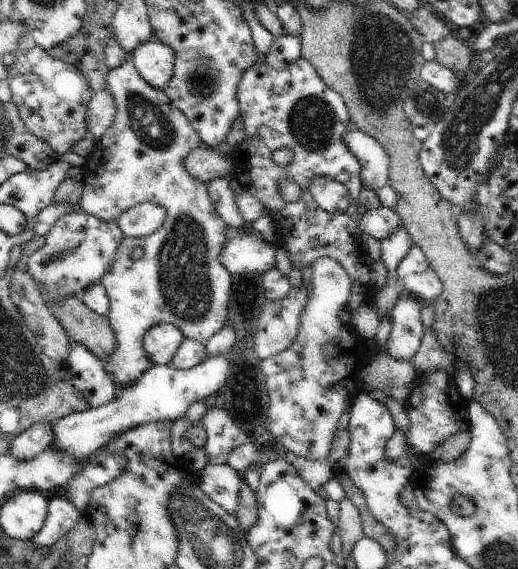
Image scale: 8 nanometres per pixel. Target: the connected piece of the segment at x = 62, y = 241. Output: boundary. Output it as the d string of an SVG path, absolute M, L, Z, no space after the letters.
M82 210L64 214L44 236L45 244L42 249L35 251L27 261L27 271L38 283L39 291L44 293L44 301L50 304L61 304L70 296L80 295L90 284L100 282L101 277L111 269L117 255L118 246L124 241L122 230L117 222L107 222L91 216Z

